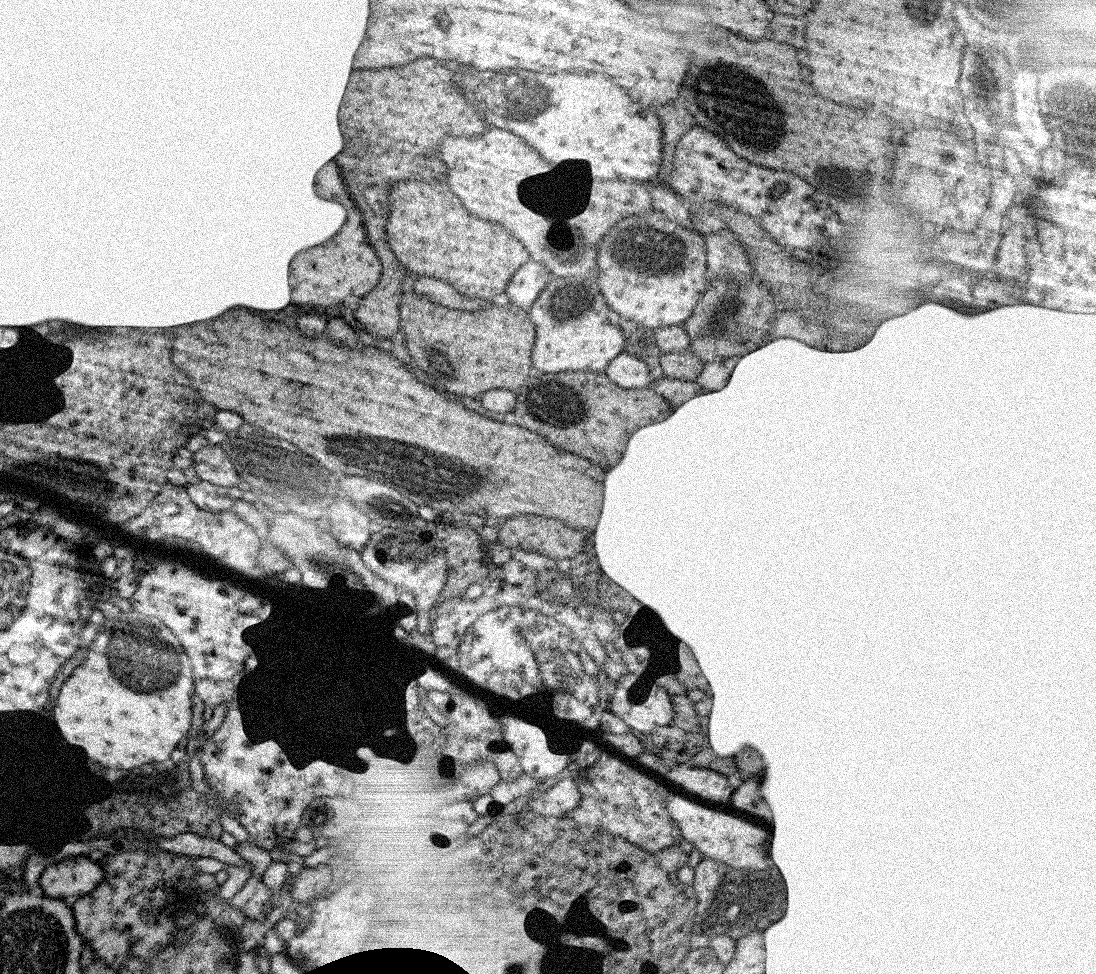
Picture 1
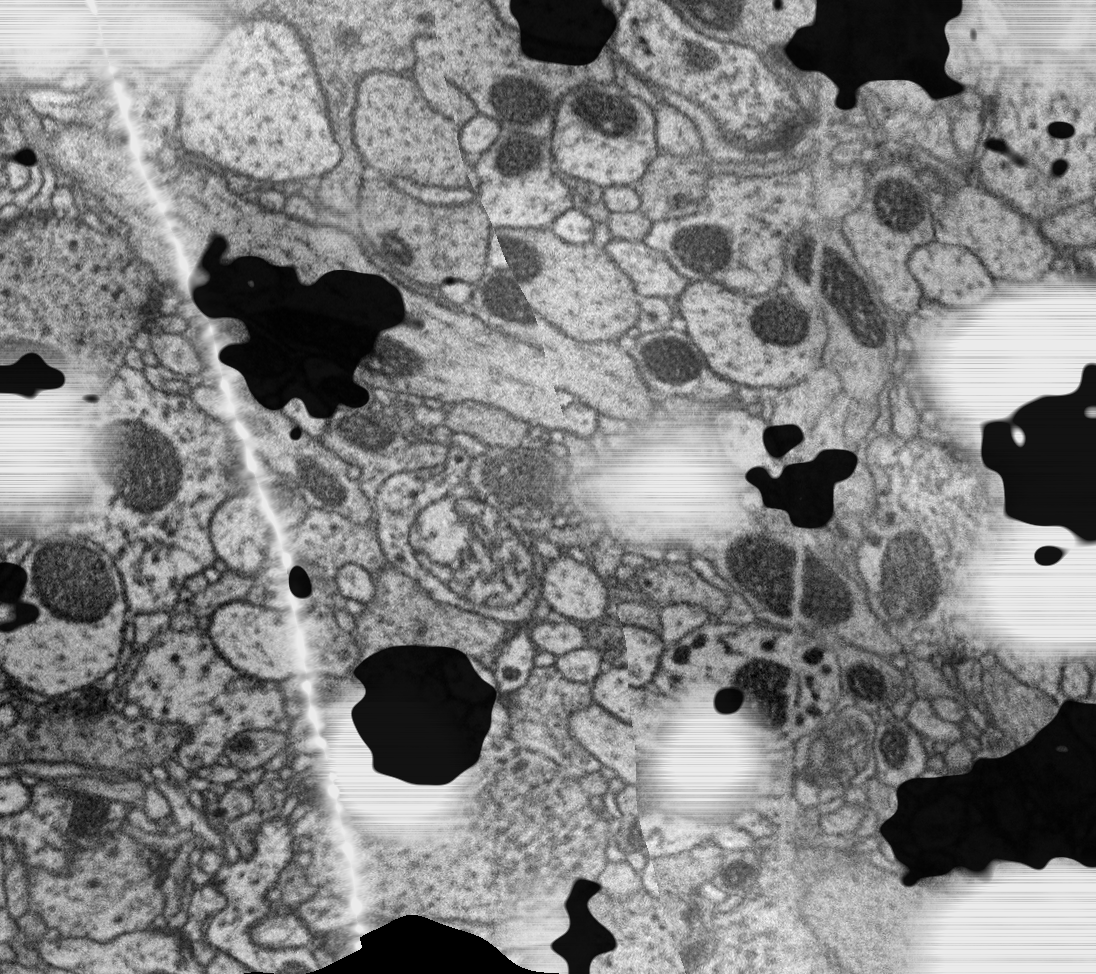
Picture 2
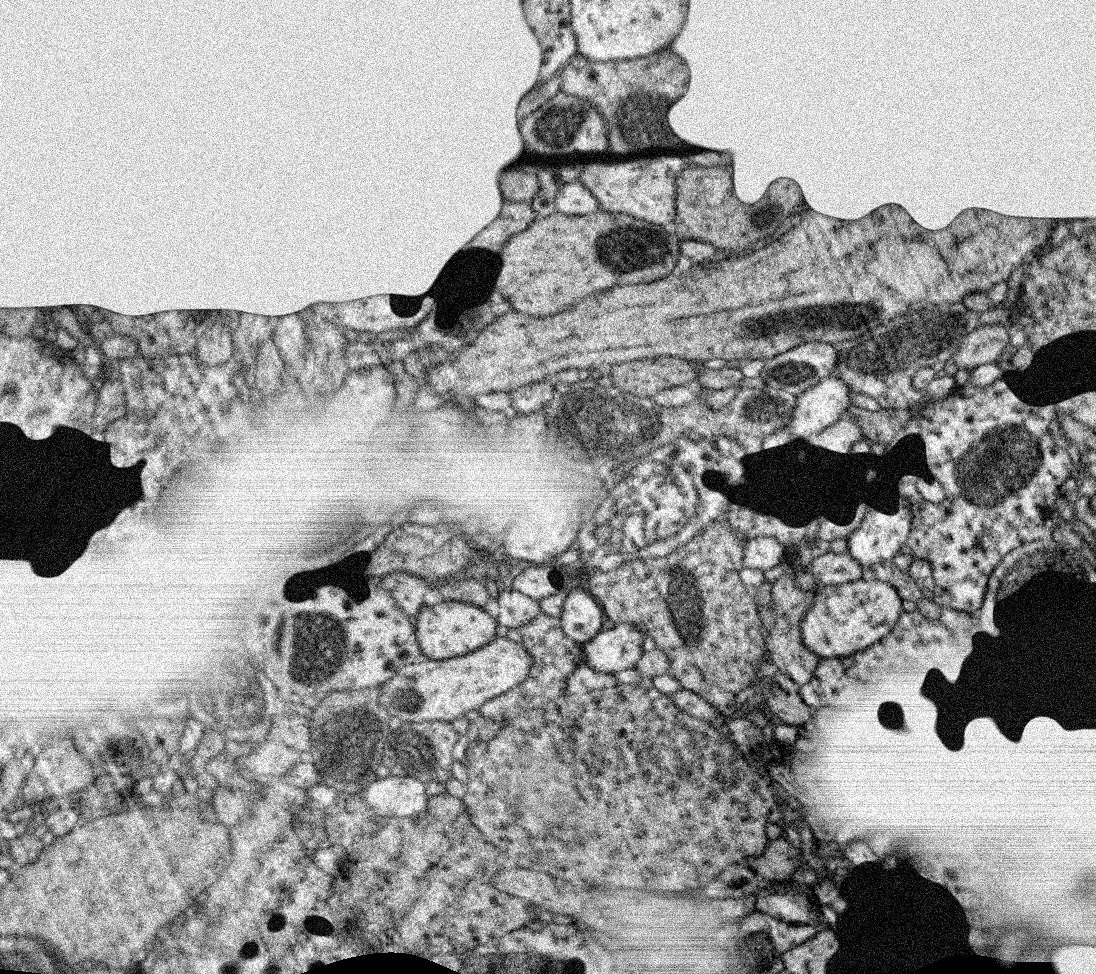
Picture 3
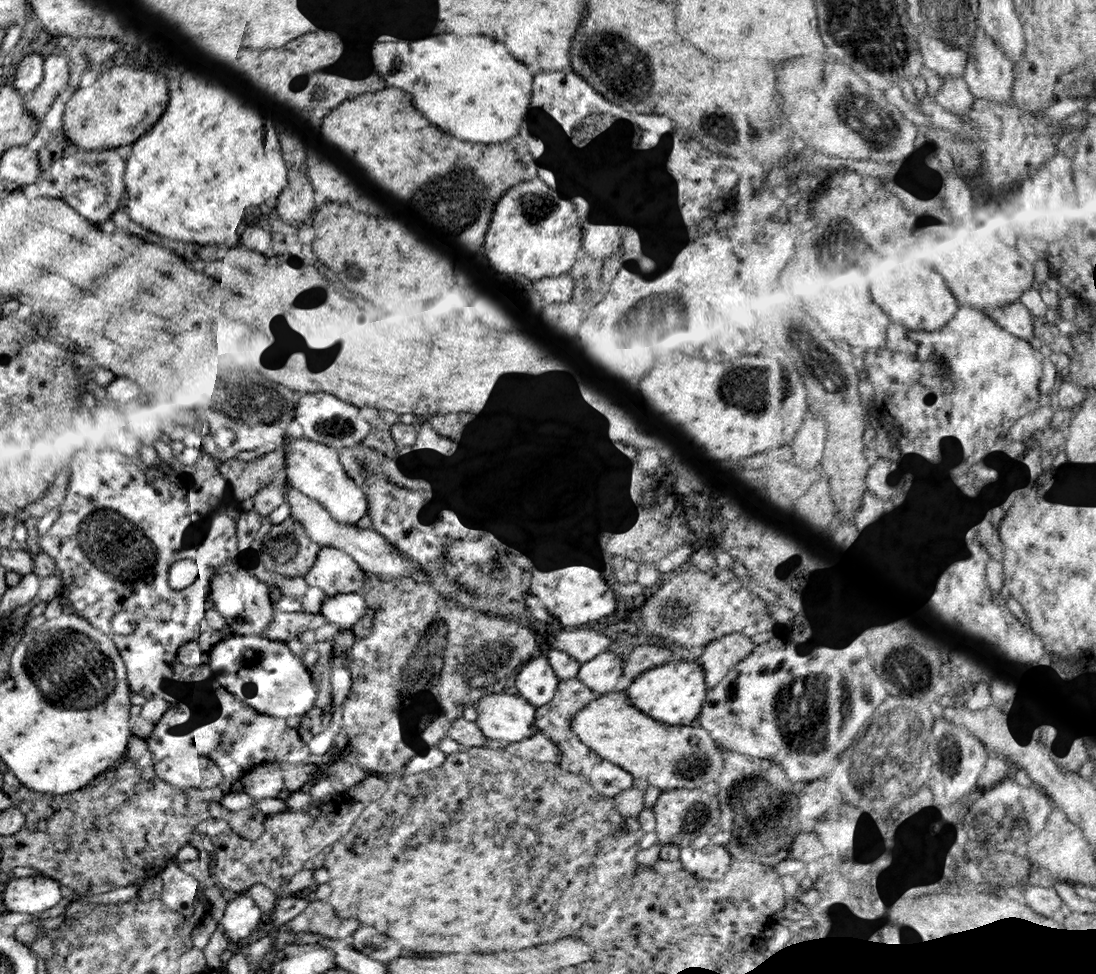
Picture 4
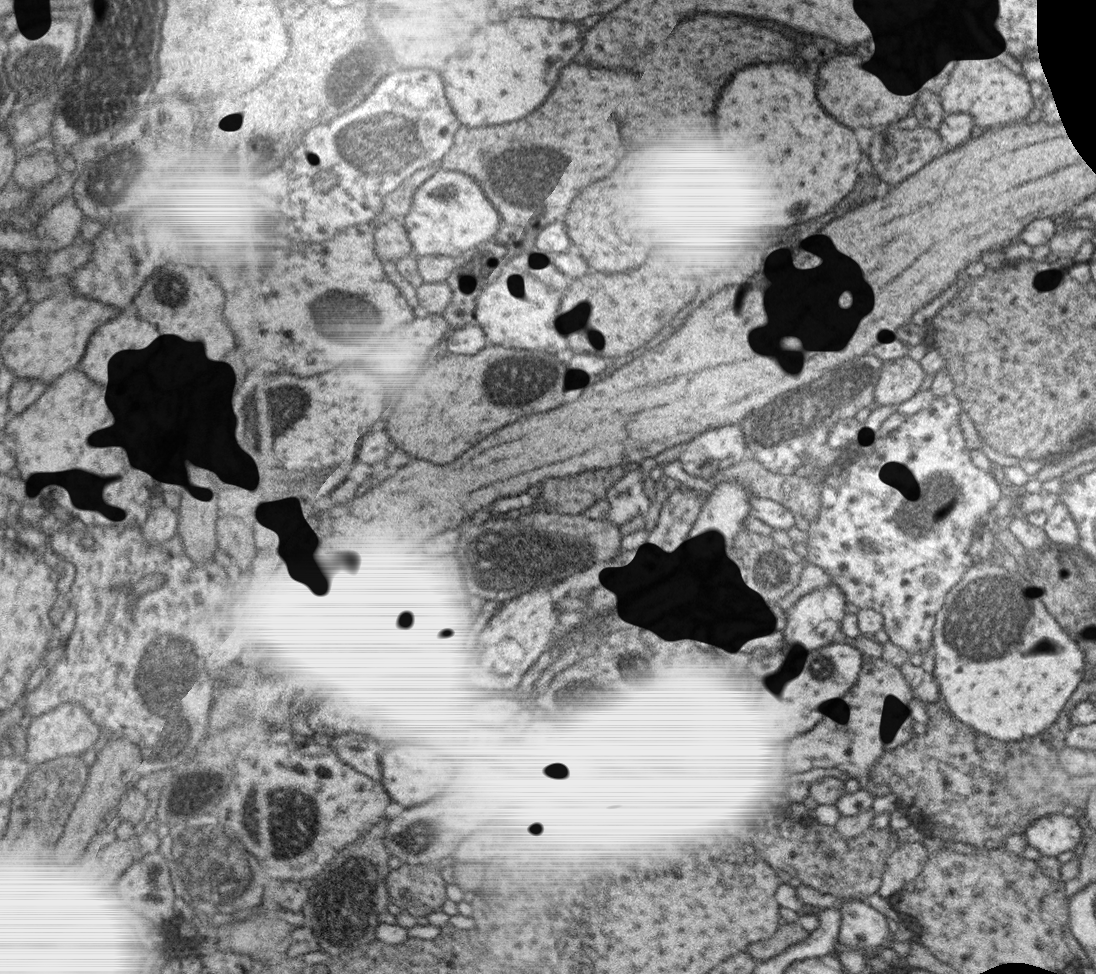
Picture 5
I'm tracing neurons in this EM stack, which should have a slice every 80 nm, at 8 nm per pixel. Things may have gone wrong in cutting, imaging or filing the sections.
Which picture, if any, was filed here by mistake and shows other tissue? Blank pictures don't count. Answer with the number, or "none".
none

